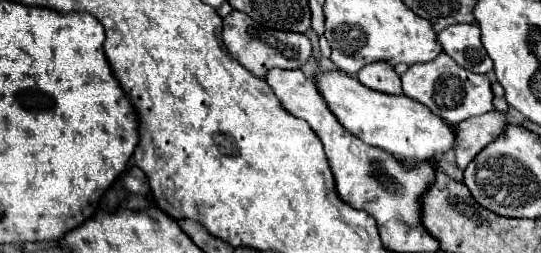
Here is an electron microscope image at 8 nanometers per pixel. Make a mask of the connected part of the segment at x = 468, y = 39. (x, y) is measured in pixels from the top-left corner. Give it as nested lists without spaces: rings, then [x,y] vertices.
[[[448,25],[436,35],[438,45],[446,55],[450,55],[460,67],[472,73],[492,71],[492,61],[480,41],[480,27],[470,25]]]

